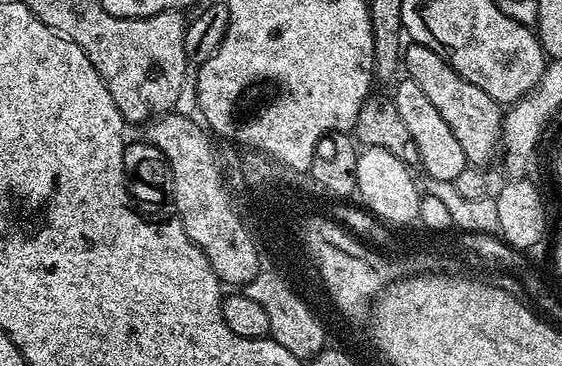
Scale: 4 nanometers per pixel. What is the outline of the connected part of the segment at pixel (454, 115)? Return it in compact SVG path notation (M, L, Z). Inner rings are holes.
M408 43L401 53L401 68L406 79L417 82L425 98L433 102L437 114L445 118L449 130L457 137L461 150L465 150L468 165L487 166L491 159L496 159L501 148L503 134L504 109L496 100L489 98L481 86L473 86L473 82L465 82L457 70L445 57L437 55L429 46Z

